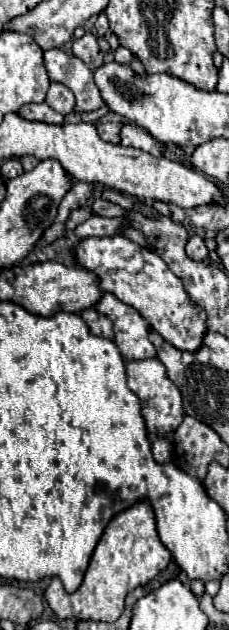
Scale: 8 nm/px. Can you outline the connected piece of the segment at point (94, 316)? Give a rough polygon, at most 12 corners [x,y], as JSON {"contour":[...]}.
{"contour":[[95,308],[81,312],[95,336],[113,340],[113,322]]}

